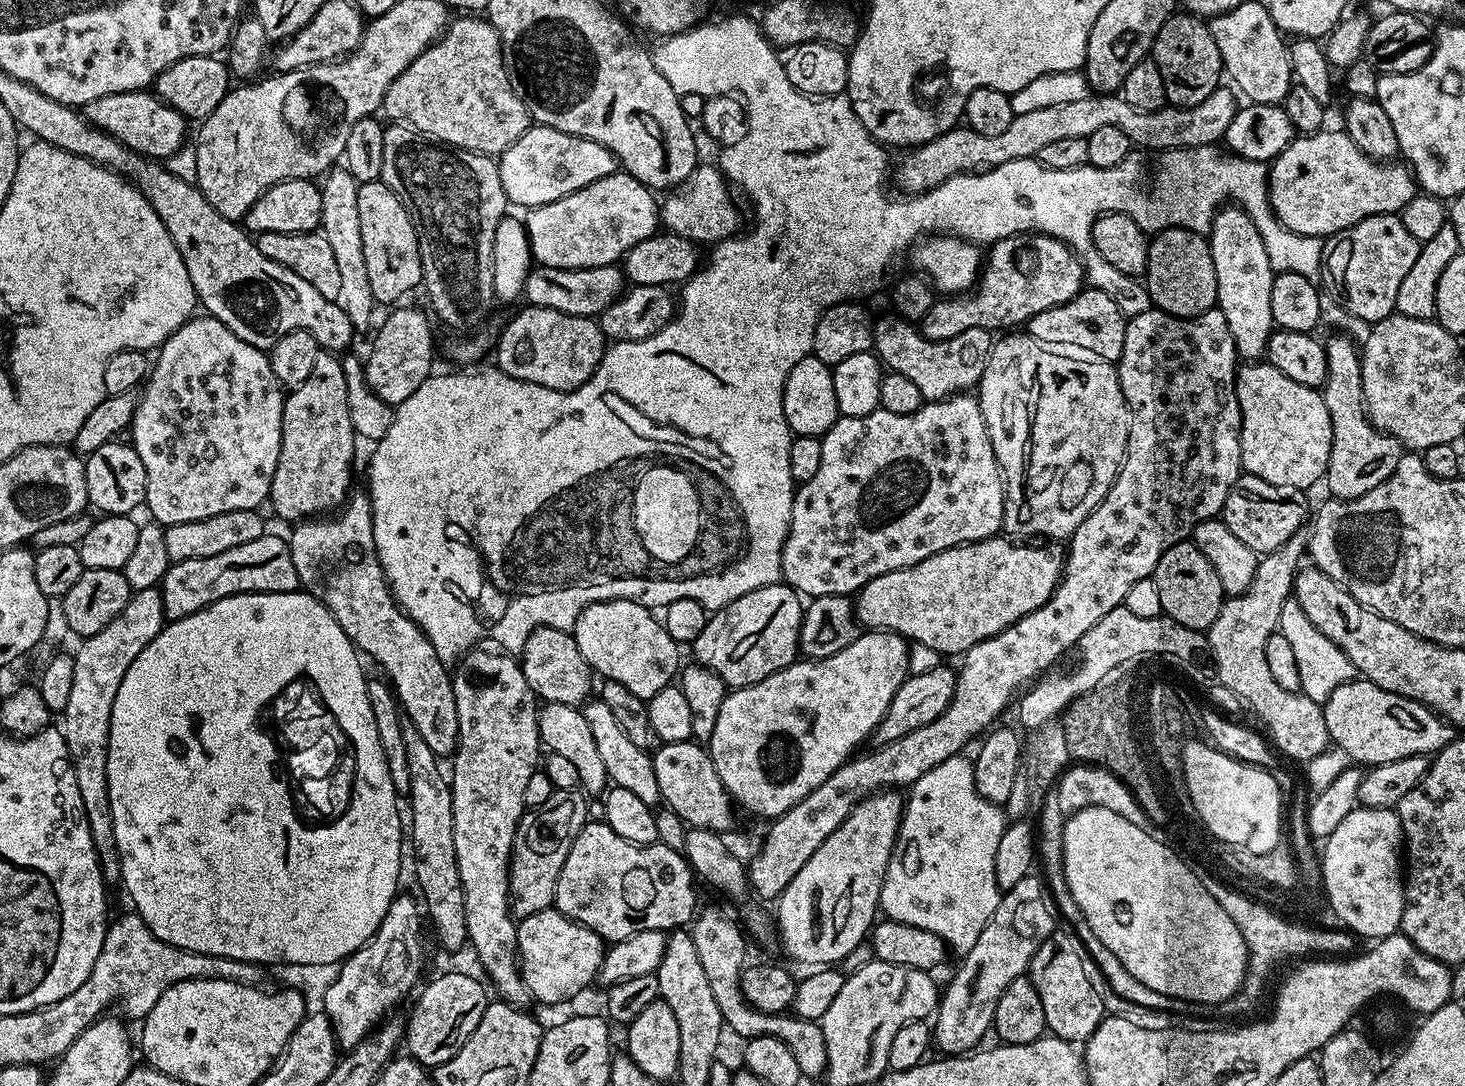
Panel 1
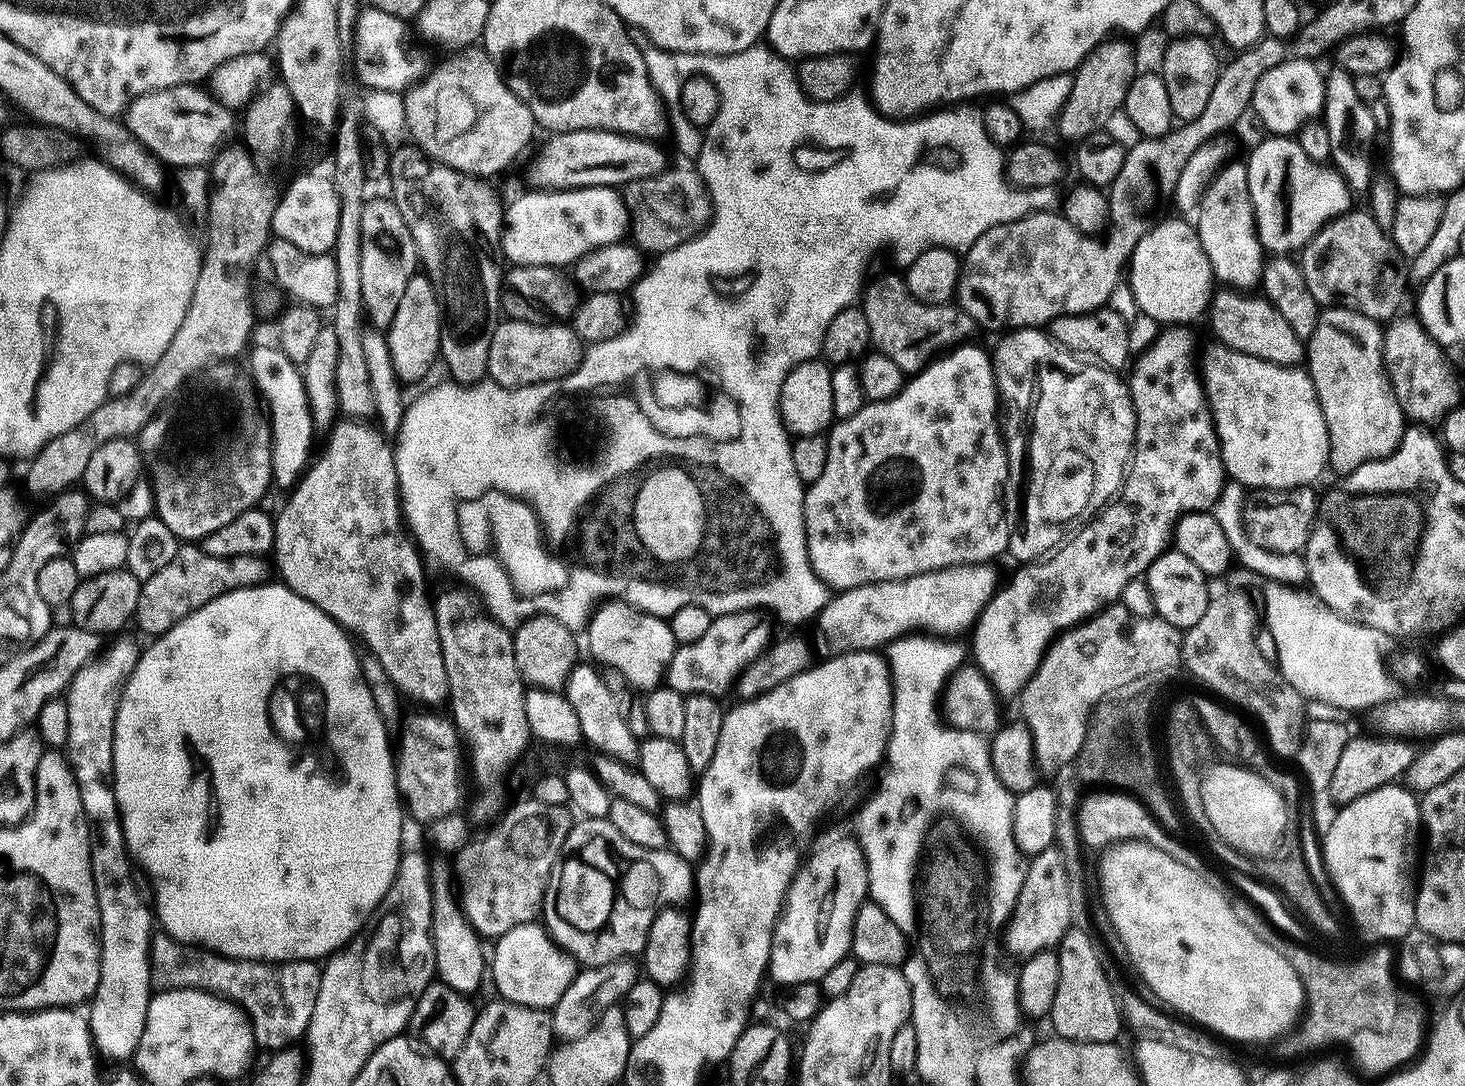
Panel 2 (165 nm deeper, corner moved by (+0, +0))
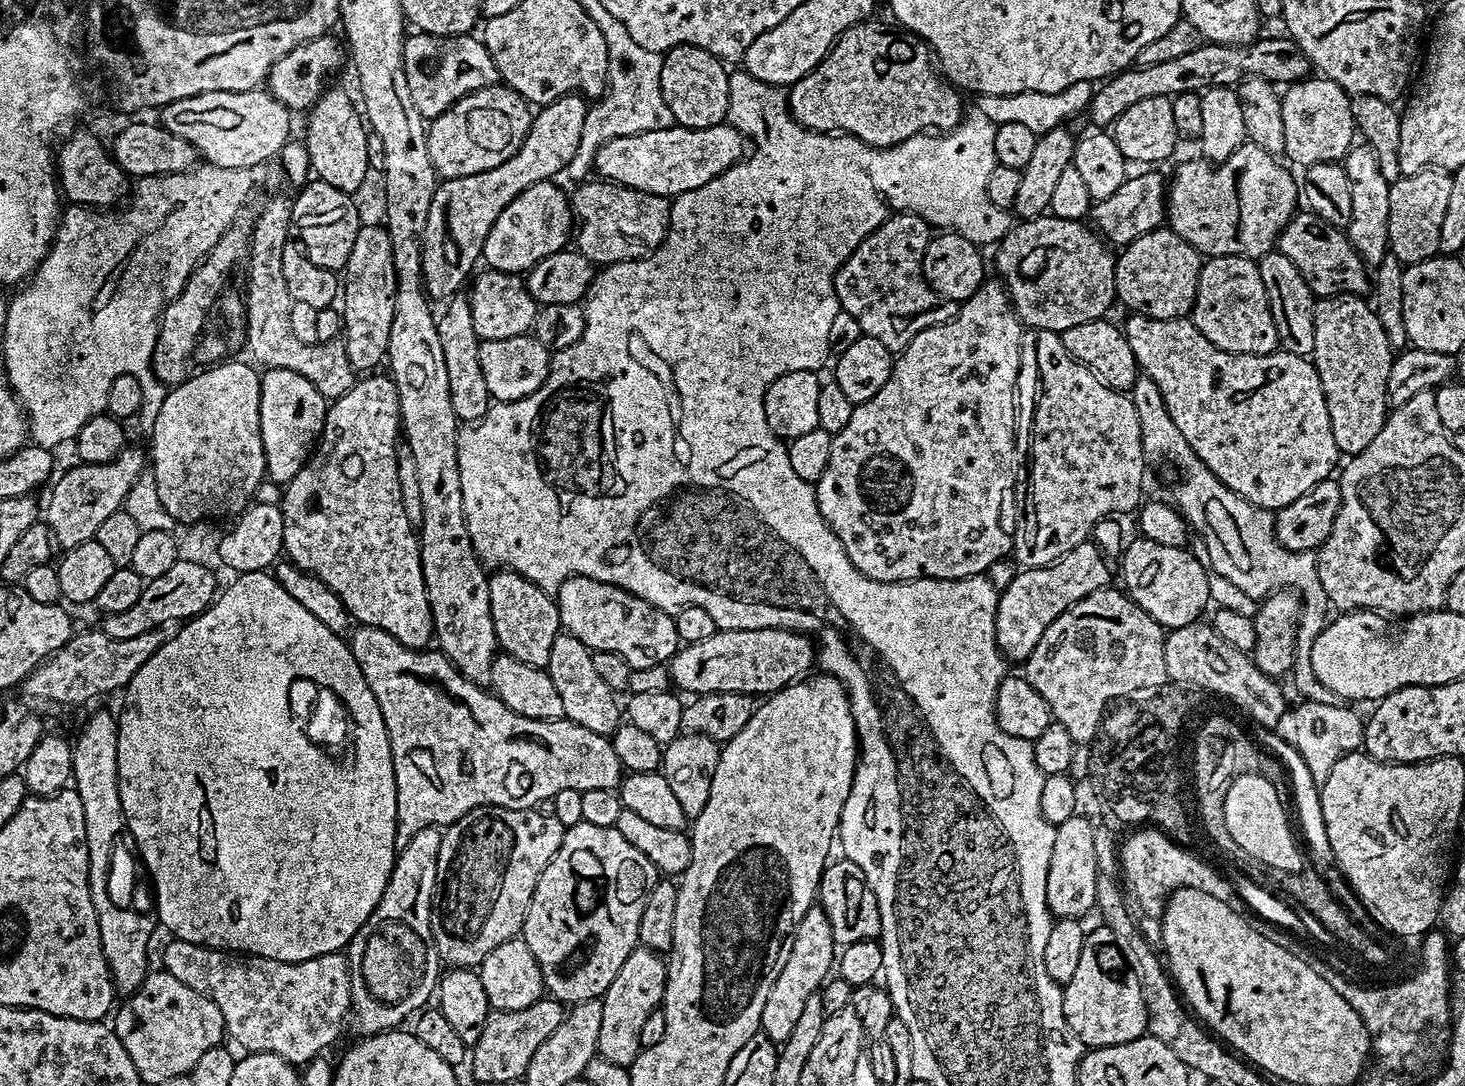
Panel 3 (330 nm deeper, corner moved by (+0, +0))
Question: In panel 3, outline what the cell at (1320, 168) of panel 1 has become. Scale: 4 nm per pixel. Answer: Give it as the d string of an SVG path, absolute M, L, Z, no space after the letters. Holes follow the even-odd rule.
M1246 142L1230 158L1220 163L1212 163L1203 158L1188 160L1176 168L1172 176L1172 185L1168 188L1166 197L1166 224L1171 231L1176 232L1187 244L1196 247L1197 252L1205 257L1213 256L1246 256L1259 258L1277 247L1280 231L1290 223L1298 211L1298 180L1291 176L1277 157L1268 153L1251 142ZM1196 204L1217 204L1220 213L1217 214L1217 224L1196 224Z

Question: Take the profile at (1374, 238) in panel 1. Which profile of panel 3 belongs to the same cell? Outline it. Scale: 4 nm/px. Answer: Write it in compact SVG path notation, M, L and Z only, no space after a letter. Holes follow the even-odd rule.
M1311 210L1297 211L1290 223L1280 231L1278 250L1294 262L1298 274L1306 278L1306 286L1310 286L1312 295L1317 298L1369 291L1369 269L1348 240L1347 231L1330 226Z

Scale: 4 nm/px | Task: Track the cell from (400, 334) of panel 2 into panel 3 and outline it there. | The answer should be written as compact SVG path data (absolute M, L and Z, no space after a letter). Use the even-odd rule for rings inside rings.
M579 94L563 96L554 102L543 105L533 115L532 125L528 127L526 138L518 146L518 150L502 166L494 166L494 170L486 170L482 174L469 176L454 176L437 183L436 193L430 202L430 214L426 214L426 230L420 239L422 250L422 274L424 275L424 290L429 301L444 300L452 296L473 275L472 267L476 260L481 259L484 243L502 210L522 194L530 186L543 180L552 180L565 167L571 165L574 154L578 154L578 142L582 142L582 122L589 110L589 103Z

